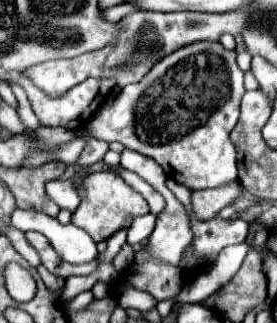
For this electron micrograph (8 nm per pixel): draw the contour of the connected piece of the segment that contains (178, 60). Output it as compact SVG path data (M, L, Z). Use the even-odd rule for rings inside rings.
M214 41L192 43L192 45L188 45L188 47L182 47L182 49L174 51L174 53L170 53L170 55L164 57L160 63L156 63L156 65L144 75L142 81L124 87L110 103L106 103L106 105L92 117L92 121L90 121L84 129L78 129L78 131L76 131L76 135L74 135L74 139L72 139L70 143L64 143L62 147L58 147L56 155L50 157L50 155L46 155L46 153L42 153L42 151L34 151L34 155L30 155L30 159L26 159L26 163L22 163L22 165L24 165L24 167L36 167L36 165L44 165L44 163L56 161L56 159L62 161L62 163L72 165L72 163L78 159L78 153L84 149L86 141L88 141L90 137L94 137L94 139L102 139L102 141L120 141L126 149L138 151L138 153L142 153L142 155L146 155L146 157L154 159L154 161L164 169L166 177L176 179L178 183L186 183L186 187L190 187L192 191L196 191L196 189L222 187L222 185L228 185L228 183L236 181L236 147L234 147L234 143L230 141L230 131L232 131L232 129L236 127L236 123L238 123L238 117L240 117L240 99L242 99L244 91L246 91L246 89L244 89L244 73L240 71L240 67L238 67L238 63L236 63L236 53L234 53L234 51L226 51L220 43L214 43Z

